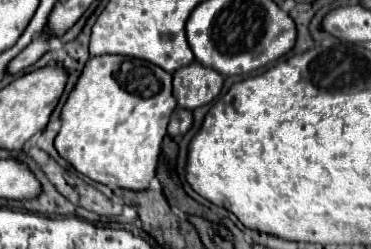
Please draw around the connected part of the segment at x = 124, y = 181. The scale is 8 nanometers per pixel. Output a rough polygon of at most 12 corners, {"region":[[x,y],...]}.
{"region":[[92,56],[54,146],[90,180],[142,190],[172,76]]}

